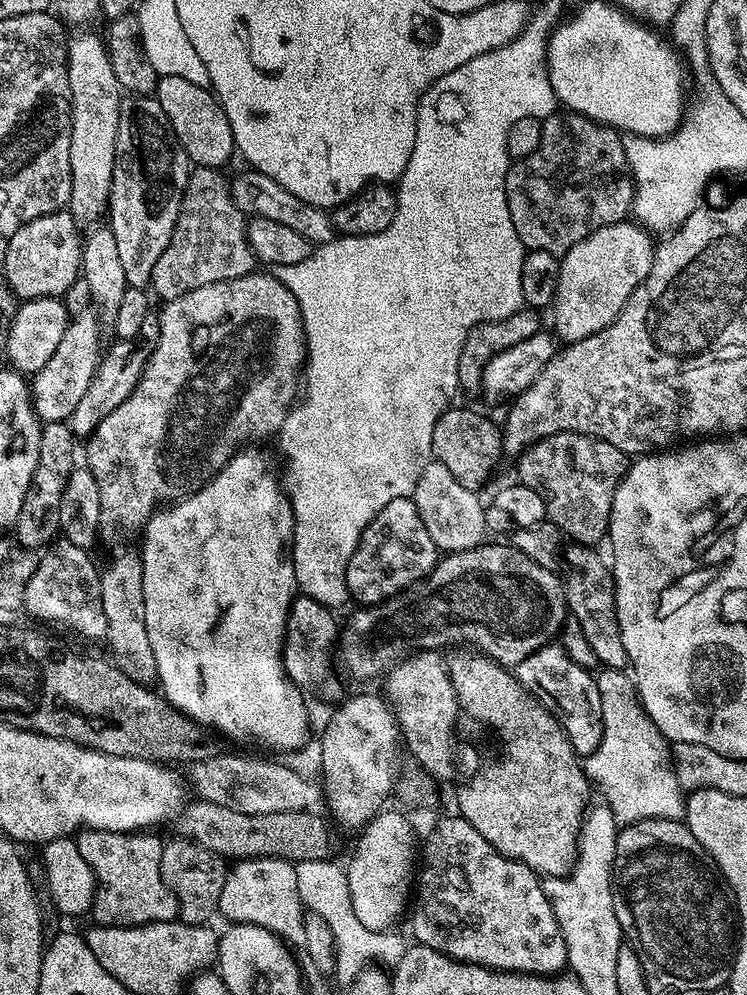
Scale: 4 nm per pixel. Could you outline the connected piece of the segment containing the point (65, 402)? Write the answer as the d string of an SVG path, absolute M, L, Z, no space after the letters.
M91 311L75 317L69 323L66 334L62 334L62 342L54 349L54 354L42 370L38 370L30 380L30 399L32 409L37 417L44 422L64 422L74 414L74 406L82 394L86 394L86 386L96 373L96 366L100 362L102 347L100 348L100 332L98 320Z

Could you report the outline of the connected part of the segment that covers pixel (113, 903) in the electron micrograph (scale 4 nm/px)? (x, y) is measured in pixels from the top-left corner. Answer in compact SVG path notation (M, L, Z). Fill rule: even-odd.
M85 828L75 837L78 851L96 879L91 919L106 928L129 928L175 920L178 902L162 878L162 850L165 841L152 834L129 834Z

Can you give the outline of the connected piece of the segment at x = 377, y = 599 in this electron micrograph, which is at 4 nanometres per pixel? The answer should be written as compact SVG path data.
M394 498L387 506L382 506L378 514L366 526L354 554L348 560L346 582L348 594L353 601L361 600L361 605L380 604L392 596L404 592L413 584L419 584L432 573L438 563L438 549L434 538L430 538L430 530L426 530L426 522L418 514L418 506L410 498Z

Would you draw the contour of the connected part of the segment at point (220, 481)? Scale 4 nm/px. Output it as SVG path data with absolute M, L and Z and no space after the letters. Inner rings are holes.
M241 450L229 460L226 467L212 479L205 488L199 488L193 496L188 496L184 500L173 503L171 506L161 507L159 510L152 513L147 524L142 529L142 537L144 536L144 548L139 549L140 561L142 562L142 594L146 602L146 633L150 638L151 649L154 650L154 662L157 663L156 680L159 687L162 689L164 699L169 700L180 712L184 712L191 720L197 720L203 724L205 728L211 730L213 733L219 734L221 732L224 736L229 736L232 740L257 740L258 743L268 743L270 747L276 752L292 752L295 748L300 748L308 740L308 708L304 705L305 693L297 688L292 683L290 677L284 674L284 631L286 630L286 622L288 621L288 611L292 605L293 600L298 595L296 586L296 567L292 561L292 539L296 533L296 519L292 513L292 507L288 501L288 494L284 491L281 481L272 477L270 469L264 465L264 460L256 452L248 452L252 450Z

